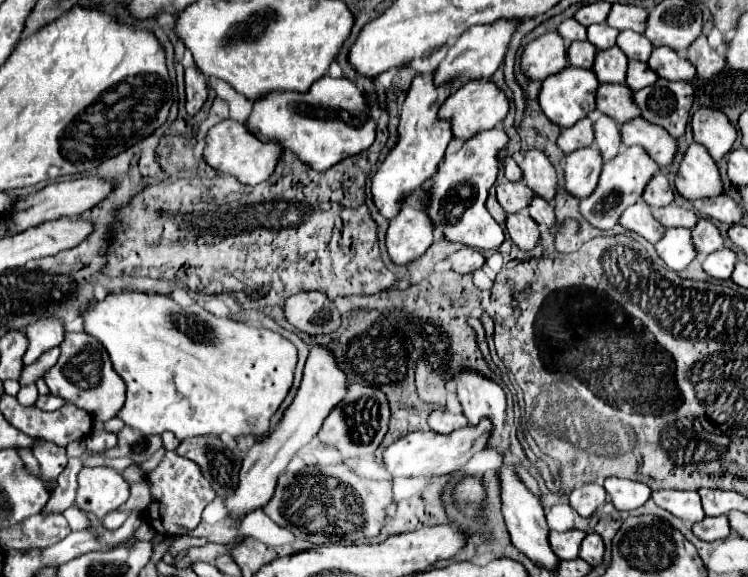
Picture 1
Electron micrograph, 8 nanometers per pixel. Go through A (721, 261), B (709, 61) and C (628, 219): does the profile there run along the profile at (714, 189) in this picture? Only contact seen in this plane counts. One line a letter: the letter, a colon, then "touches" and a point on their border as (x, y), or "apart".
A: apart
B: apart
C: apart

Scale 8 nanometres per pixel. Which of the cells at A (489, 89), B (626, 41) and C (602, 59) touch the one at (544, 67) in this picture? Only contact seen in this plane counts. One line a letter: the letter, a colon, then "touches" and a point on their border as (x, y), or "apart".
A: apart
B: apart
C: apart

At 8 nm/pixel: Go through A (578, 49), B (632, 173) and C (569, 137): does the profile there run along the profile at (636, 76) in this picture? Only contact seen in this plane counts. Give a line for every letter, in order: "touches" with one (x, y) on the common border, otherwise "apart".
A: apart
B: apart
C: apart

